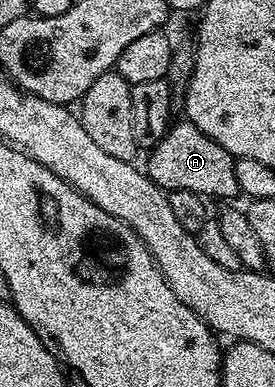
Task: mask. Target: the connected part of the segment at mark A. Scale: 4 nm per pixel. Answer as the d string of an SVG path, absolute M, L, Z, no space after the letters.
M187 119L177 120L165 133L163 139L152 146L147 154L148 166L146 172L148 180L153 181L157 187L171 191L194 191L199 197L211 199L211 197L237 197L241 196L238 187L238 178L234 175L234 163L236 158L226 151L210 135L202 135L194 123Z

